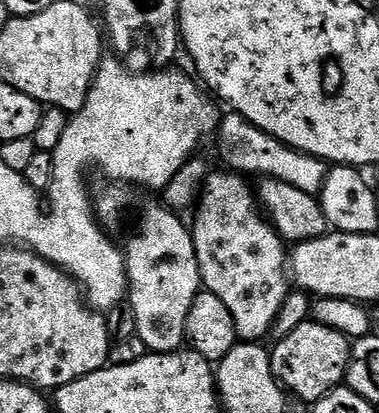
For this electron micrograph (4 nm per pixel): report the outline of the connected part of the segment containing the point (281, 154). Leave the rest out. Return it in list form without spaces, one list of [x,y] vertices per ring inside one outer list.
[[[228,113],[228,116],[219,120],[214,132],[216,147],[220,150],[220,159],[225,163],[227,170],[239,173],[244,177],[263,177],[286,181],[286,185],[294,185],[294,189],[302,189],[302,193],[319,196],[324,188],[324,182],[330,170],[329,164],[322,159],[315,159],[293,147],[287,147],[282,141],[270,137],[262,129],[258,129],[241,115]]]

